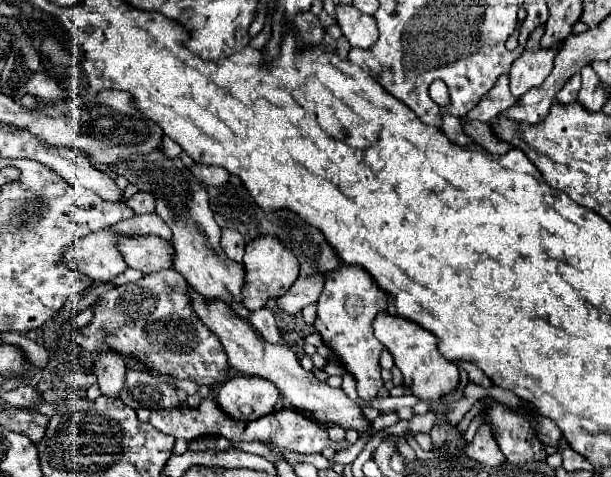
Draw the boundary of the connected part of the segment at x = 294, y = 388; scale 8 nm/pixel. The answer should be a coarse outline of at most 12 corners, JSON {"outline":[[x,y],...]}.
{"outline":[[190,290],[196,314],[244,376],[324,426],[372,434],[342,388],[270,346],[224,302]]}

